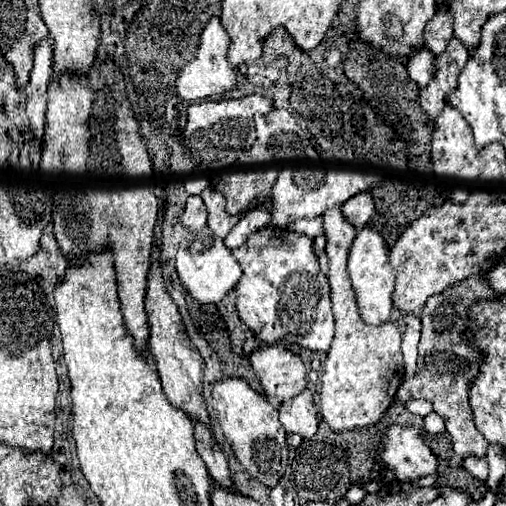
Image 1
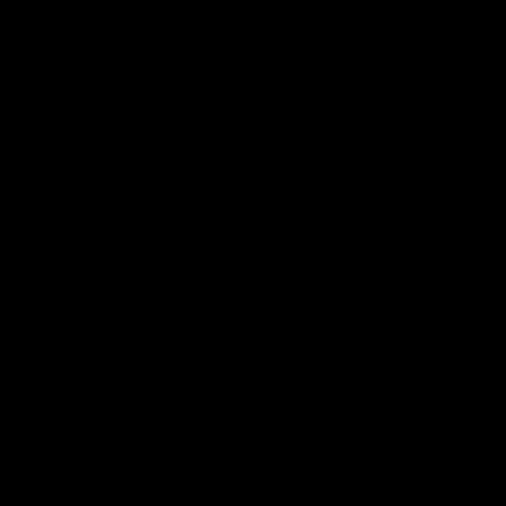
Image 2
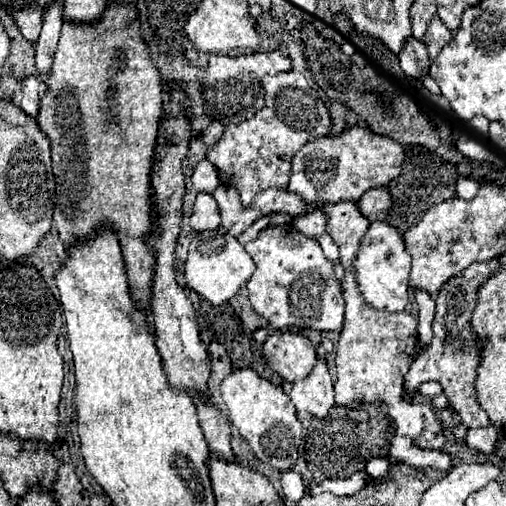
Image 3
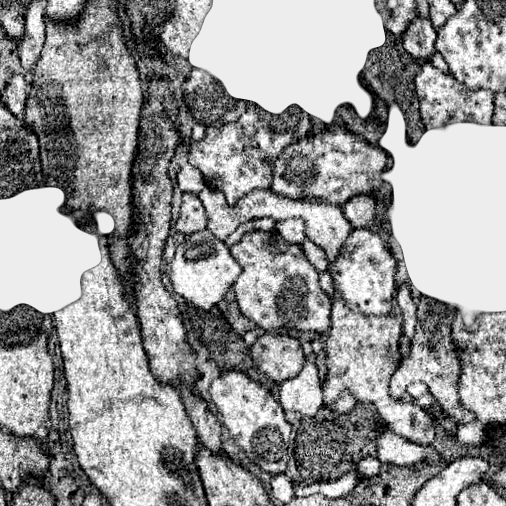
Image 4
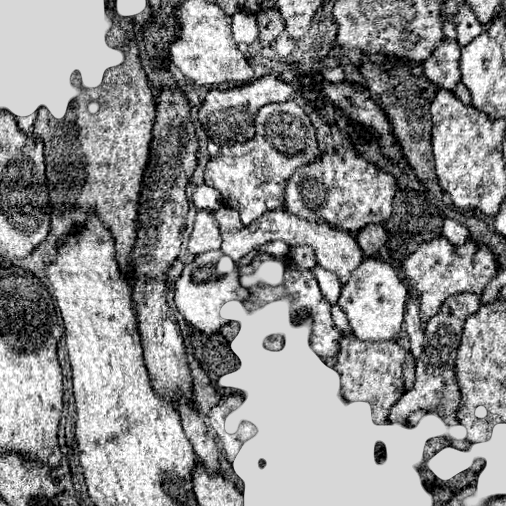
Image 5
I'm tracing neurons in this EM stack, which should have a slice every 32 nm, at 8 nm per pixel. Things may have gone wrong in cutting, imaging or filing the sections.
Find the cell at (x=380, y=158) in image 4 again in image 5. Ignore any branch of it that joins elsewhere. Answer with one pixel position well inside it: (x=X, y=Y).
(x=344, y=190)

